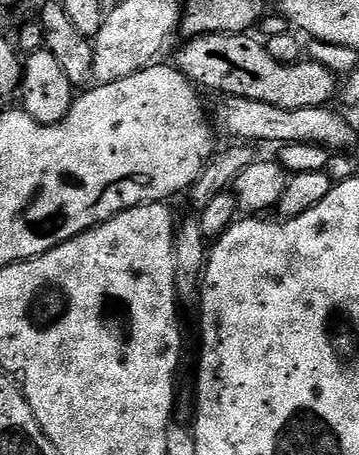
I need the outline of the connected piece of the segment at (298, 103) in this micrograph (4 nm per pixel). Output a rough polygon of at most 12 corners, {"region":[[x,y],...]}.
{"region":[[247,33],[188,40],[174,68],[200,90],[327,107],[327,65],[286,65]]}

